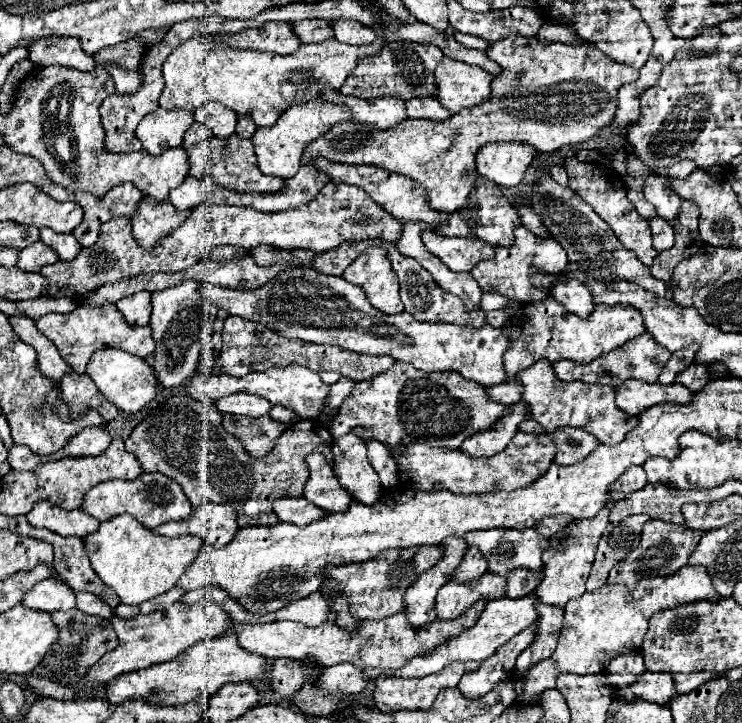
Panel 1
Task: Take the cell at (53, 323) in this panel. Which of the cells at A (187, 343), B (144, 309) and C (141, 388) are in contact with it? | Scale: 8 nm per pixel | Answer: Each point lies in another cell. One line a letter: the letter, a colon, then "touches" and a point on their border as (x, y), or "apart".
A: touches (152, 338)
B: touches (126, 319)
C: touches (113, 347)

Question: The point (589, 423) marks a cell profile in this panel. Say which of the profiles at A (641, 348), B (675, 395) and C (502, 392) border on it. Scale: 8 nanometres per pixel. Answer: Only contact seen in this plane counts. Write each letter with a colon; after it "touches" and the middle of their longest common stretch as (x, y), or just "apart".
A: touches (578, 380)
B: touches (619, 407)
C: touches (521, 386)

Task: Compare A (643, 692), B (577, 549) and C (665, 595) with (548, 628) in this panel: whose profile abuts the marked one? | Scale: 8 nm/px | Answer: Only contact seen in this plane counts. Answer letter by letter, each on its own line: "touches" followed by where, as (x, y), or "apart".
A: apart
B: touches (550, 604)
C: touches (555, 647)

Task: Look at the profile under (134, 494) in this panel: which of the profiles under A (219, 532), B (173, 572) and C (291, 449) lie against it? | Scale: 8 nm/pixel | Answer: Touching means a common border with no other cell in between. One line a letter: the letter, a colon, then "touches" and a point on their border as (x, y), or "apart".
A: touches (174, 520)
B: touches (131, 516)
C: touches (175, 482)

